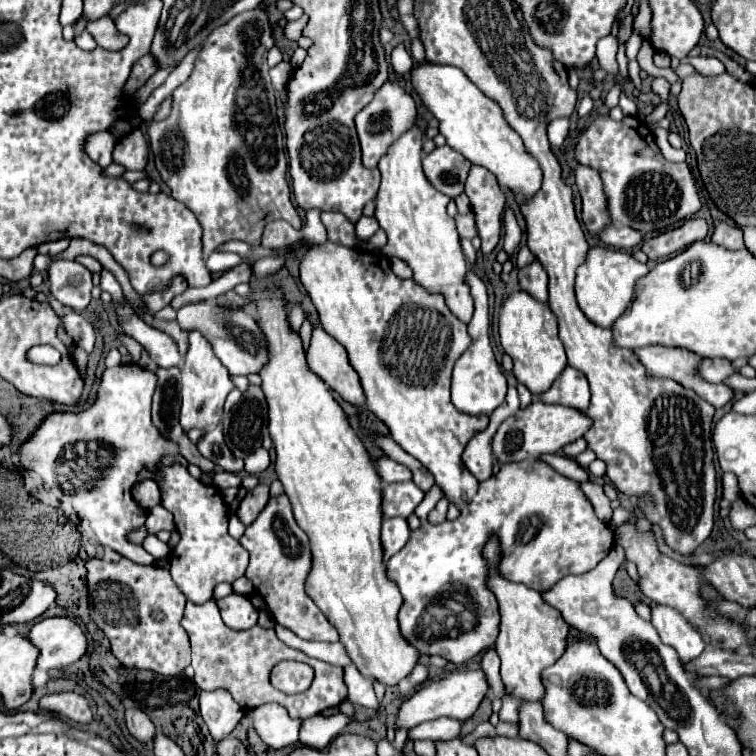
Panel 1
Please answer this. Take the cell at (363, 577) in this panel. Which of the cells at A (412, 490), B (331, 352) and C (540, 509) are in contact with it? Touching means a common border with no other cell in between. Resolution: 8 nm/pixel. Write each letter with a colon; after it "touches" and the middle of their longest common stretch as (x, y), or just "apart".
A: touches (381, 501)
B: touches (316, 374)
C: touches (399, 612)

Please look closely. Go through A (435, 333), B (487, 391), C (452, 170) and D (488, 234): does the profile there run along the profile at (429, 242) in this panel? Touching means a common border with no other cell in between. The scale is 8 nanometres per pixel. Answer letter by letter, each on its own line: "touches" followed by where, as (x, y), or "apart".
A: touches (444, 298)
B: touches (470, 294)
C: touches (430, 182)
D: apart

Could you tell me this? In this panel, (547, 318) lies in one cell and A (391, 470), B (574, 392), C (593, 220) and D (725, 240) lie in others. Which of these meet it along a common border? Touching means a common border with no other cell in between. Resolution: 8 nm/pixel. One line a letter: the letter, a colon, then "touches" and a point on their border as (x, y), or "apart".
A: apart
B: touches (553, 382)
C: apart
D: apart

